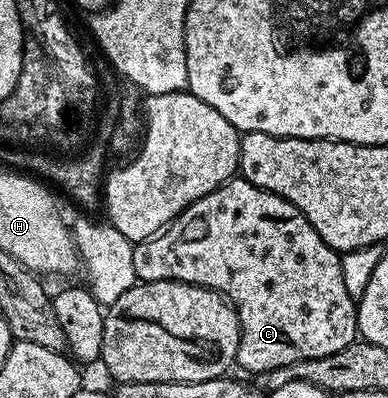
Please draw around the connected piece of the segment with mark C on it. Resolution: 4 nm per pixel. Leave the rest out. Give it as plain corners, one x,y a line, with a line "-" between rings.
239,175
227,181
226,184
219,185
214,191
210,191
210,195
193,201
190,207
186,207
168,224
167,229
157,233
155,237
149,237
147,241
139,242
135,246
133,257
137,282
181,281
191,285
201,285
203,289
213,289
215,293
221,293
236,308
236,314
240,320
240,342
238,343
236,365
253,375
269,373
278,367
286,367
299,361
322,359
326,355
334,355
334,351
342,351
342,347
357,340
356,307
358,301
351,297
349,291
346,291
340,266
341,254
328,246
322,239
322,235
318,235
318,231
314,231
314,227
308,222
306,215
302,215
302,211
298,211
298,207
294,207
286,199
282,199
270,191
254,187
254,183
244,180

